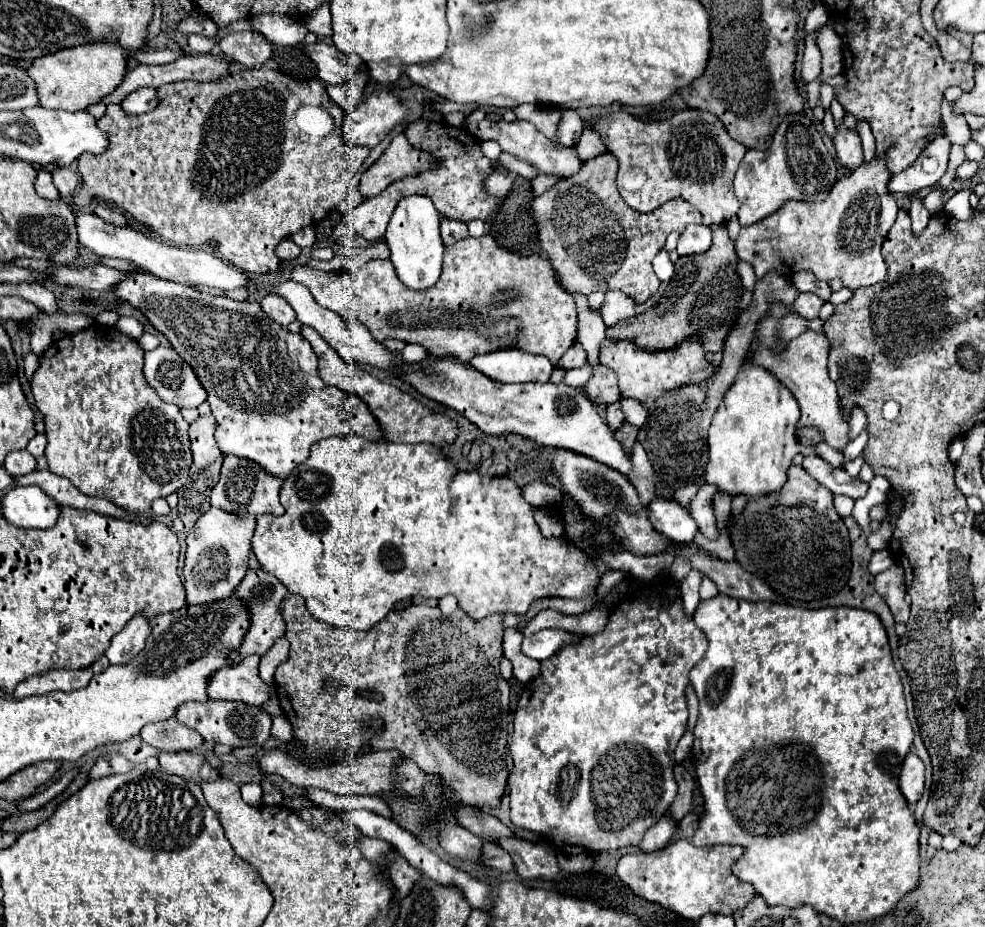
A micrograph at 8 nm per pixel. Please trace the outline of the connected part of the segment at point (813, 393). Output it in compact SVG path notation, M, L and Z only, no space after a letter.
M807 330L799 338L791 340L791 344L779 356L773 356L773 352L767 348L759 348L755 354L755 364L773 372L797 398L799 408L801 408L801 418L797 422L797 428L799 430L815 428L827 446L831 446L837 452L843 452L847 448L847 444L851 442L851 438L849 438L851 414L841 404L837 386L829 378L827 356L829 356L829 340L821 334L815 334L813 330Z

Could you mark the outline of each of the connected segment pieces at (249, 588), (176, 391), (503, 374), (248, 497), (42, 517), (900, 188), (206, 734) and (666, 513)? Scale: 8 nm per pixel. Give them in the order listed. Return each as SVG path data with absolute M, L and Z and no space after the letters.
M249 568L241 584L237 586L235 596L245 604L251 616L251 628L247 630L247 636L243 636L243 644L239 650L243 652L243 656L263 656L273 646L273 642L285 634L285 618L279 610L279 604L287 596L287 588L283 588L283 584L279 584L279 580L275 580L275 576L271 576L269 572L263 572L261 568Z
M159 346L145 354L145 368L143 368L147 382L157 390L157 394L171 404L177 404L179 408L197 408L205 402L205 390L201 388L201 382L197 380L191 366L171 348L171 346Z
M497 350L475 356L471 368L497 382L549 382L553 366L545 356L521 350Z
M225 456L219 482L215 484L215 488L211 492L211 506L223 508L225 512L235 512L235 516L255 516L255 518L263 516L263 514L283 516L285 510L279 502L281 484L283 484L283 480L269 476L255 462L241 460L235 456Z
M17 486L1 500L3 516L19 528L53 528L59 520L59 504L39 486Z
M945 136L935 138L921 152L921 158L915 160L915 164L911 164L911 168L907 168L907 172L891 176L889 192L913 194L913 192L919 192L923 188L937 184L947 168L949 148L951 148L951 142Z
M207 700L203 704L187 702L179 706L175 718L183 726L197 730L209 744L227 744L231 748L255 746L255 744L265 744L265 740L271 736L271 716L267 712L249 704L239 704L229 700Z
M655 498L649 504L649 520L653 528L665 534L671 542L693 542L699 532L689 508L667 498Z

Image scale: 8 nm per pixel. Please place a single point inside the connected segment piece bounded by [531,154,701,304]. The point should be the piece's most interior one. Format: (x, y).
(587, 231)

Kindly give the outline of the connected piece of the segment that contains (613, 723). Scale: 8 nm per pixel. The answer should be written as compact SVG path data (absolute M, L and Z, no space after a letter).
M649 592L649 600L627 600L623 602L607 622L607 628L601 634L587 636L579 644L569 644L557 650L549 660L541 662L541 674L533 678L525 688L517 702L515 720L513 720L513 738L511 738L511 758L513 770L509 774L509 800L511 800L511 822L517 828L531 830L547 836L557 848L563 852L615 852L623 846L639 846L643 834L657 824L659 816L663 816L675 794L677 782L673 778L673 753L679 738L687 728L687 704L685 704L685 686L689 684L689 670L705 656L707 652L707 636L701 628L695 626L691 616L683 614L681 600L665 602L663 598L655 598L655 592Z

